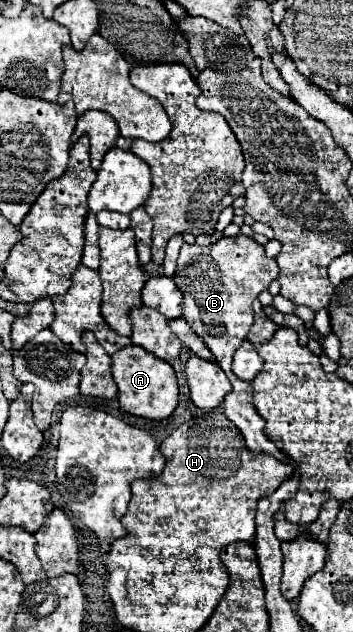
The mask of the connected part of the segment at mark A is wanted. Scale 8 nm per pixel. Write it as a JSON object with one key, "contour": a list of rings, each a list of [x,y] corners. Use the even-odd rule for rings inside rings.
{"contour":[[[137,345],[119,349],[113,355],[111,373],[119,387],[119,405],[123,411],[145,419],[157,419],[157,421],[167,419],[175,411],[177,395],[179,395],[175,371],[167,361],[161,361],[147,349],[141,349]]]}

